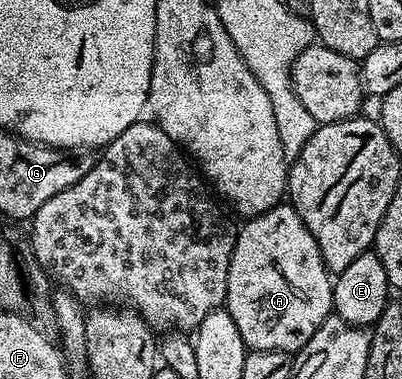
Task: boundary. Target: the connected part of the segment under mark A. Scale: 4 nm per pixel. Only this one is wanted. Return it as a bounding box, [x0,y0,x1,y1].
[226,203,333,354]

